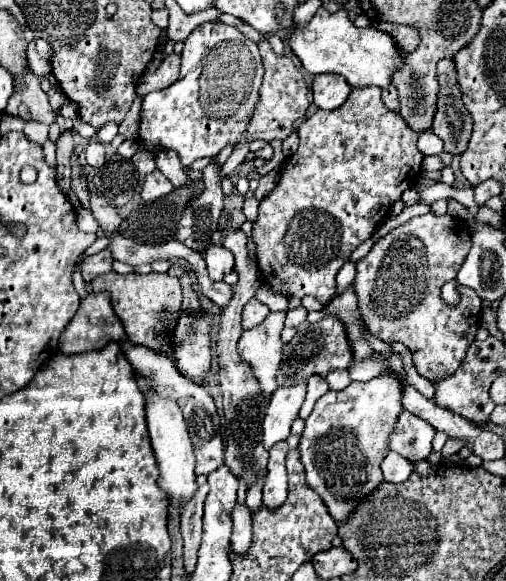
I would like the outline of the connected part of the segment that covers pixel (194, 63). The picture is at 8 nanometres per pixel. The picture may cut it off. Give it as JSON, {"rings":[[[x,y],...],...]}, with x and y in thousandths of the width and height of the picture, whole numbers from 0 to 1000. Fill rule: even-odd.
{"rings":[[[439,38],[395,41],[364,69],[356,134],[336,151],[320,158],[296,158],[296,165],[281,172],[273,238],[296,251],[348,258],[368,289],[391,272],[427,269],[447,248],[466,248],[482,234],[502,179],[510,176],[510,151],[518,141],[518,131],[522,131],[522,114],[510,93],[510,79],[498,69],[490,69],[462,45],[447,45]],[[447,69],[470,69],[470,76],[486,76],[486,83],[494,83],[494,96],[502,96],[502,117],[510,117],[510,124],[502,124],[502,151],[494,151],[494,165],[486,165],[486,179],[478,179],[470,193],[455,193],[455,200],[415,200],[415,193],[399,186],[399,172],[391,172],[391,138],[399,138],[399,110],[407,110],[407,96],[415,96],[415,90],[423,90],[431,76],[447,76]]]}

